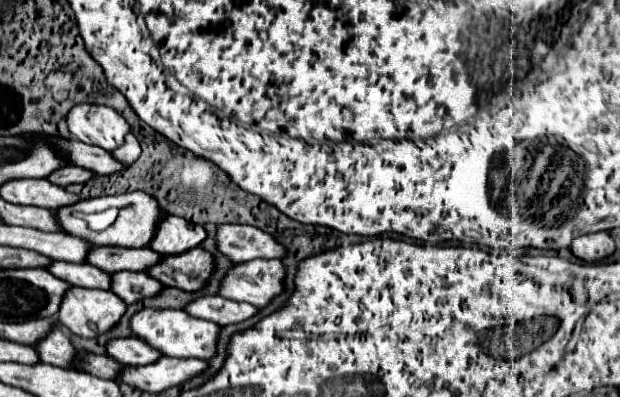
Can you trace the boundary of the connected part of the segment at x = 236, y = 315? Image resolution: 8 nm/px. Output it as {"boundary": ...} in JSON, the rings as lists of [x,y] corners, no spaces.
{"boundary":[[[205,295],[185,305],[183,311],[199,319],[213,321],[217,325],[229,325],[229,323],[241,323],[249,319],[251,315],[257,313],[257,307],[247,305],[247,303],[237,303],[231,299],[223,299],[219,295]]]}

